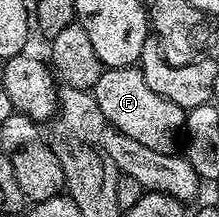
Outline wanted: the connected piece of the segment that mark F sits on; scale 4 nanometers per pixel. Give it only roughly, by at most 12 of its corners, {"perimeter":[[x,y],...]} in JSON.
{"perimeter":[[103,68],[92,92],[109,128],[173,153],[187,110],[141,68]]}

